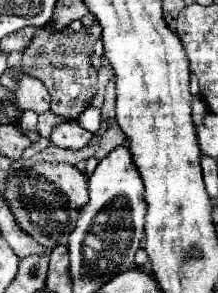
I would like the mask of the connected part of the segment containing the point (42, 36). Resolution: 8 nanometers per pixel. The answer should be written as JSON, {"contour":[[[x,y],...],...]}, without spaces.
{"contour":[[[98,22],[91,27],[83,27],[81,31],[73,31],[71,27],[53,29],[41,27],[33,37],[31,45],[23,51],[21,71],[43,81],[51,95],[51,111],[65,119],[75,119],[93,99],[97,91],[97,71],[91,65],[93,43],[101,38],[102,29]]]}

